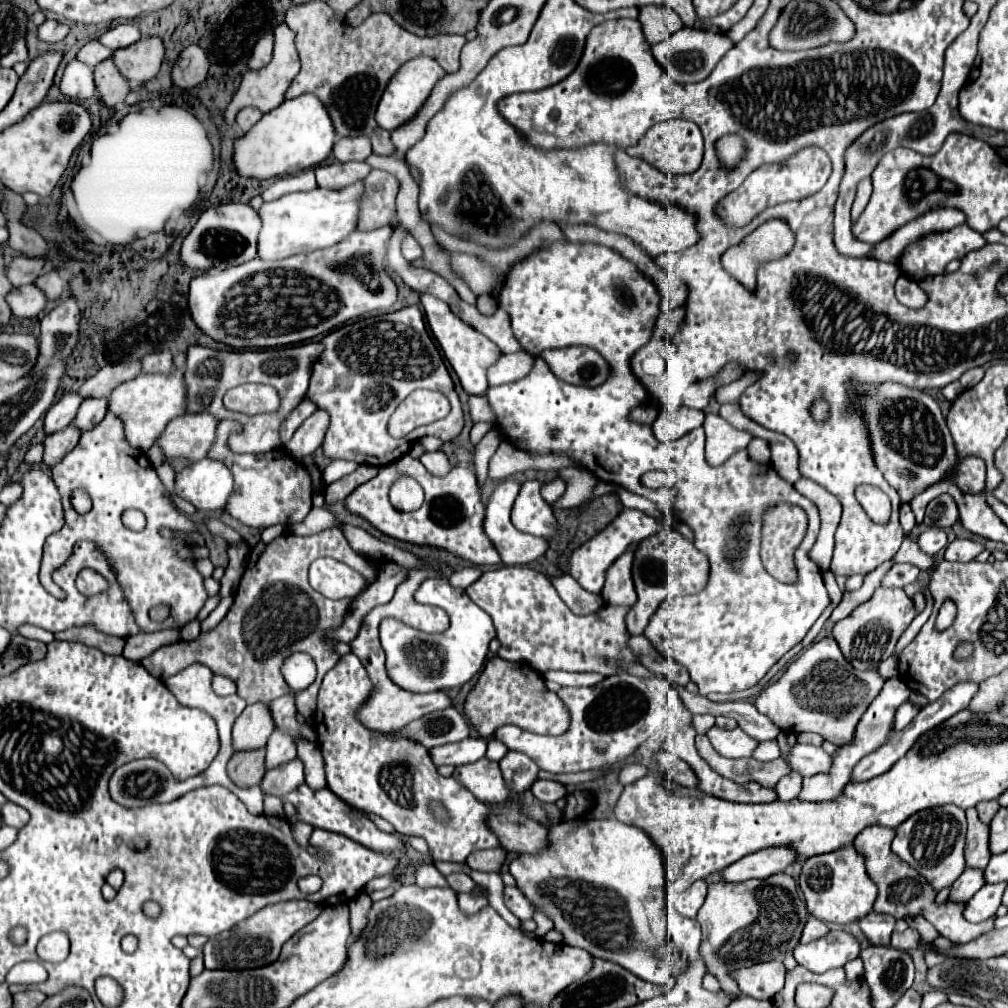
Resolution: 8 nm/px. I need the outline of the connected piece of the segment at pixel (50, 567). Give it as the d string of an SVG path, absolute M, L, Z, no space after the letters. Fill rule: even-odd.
M108 413L100 425L82 433L78 445L64 457L62 463L54 465L52 479L62 497L66 523L44 543L40 583L48 589L48 593L58 599L66 597L66 593L54 585L52 571L66 561L76 541L92 541L96 543L98 551L110 561L110 569L114 569L116 581L122 587L136 625L144 633L154 633L170 627L182 629L188 621L196 619L208 595L202 575L198 569L194 569L192 545L182 539L164 539L158 533L160 527L172 527L174 531L190 533L196 531L196 525L184 513L178 513L164 497L164 485L150 465L146 453L126 445L126 439L122 437L122 421L118 421L118 417L110 417ZM78 487L86 489L94 503L92 509L84 515L76 513L70 505L70 493ZM124 509L138 509L146 515L148 523L144 531L134 533L122 525L120 515ZM160 603L170 605L172 615L162 623L156 623L148 617L148 611Z

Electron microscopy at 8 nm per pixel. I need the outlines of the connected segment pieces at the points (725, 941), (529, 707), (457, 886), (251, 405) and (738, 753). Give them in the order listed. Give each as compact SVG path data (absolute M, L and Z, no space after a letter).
M774 873L768 879L750 879L744 883L712 883L700 907L696 921L702 927L700 955L708 971L720 981L722 989L734 999L742 997L738 985L726 977L730 969L772 961L792 951L808 921L806 905L800 897L796 881L788 873Z
M498 655L486 661L482 677L478 677L476 687L466 697L464 713L484 739L490 739L502 725L516 725L538 735L560 735L570 723L566 707L562 705L562 701L558 701L558 695L546 687L538 671L534 671L526 663L504 661Z
M452 873L448 877L448 883L450 883L450 887L456 893L468 893L468 891L472 891L476 887L476 883L472 881L472 877L466 875L466 873Z
M246 383L246 385L230 389L224 395L224 407L244 415L276 413L280 409L280 395L270 385Z
M710 727L706 737L724 757L752 757L752 751L758 745L758 741L748 737L740 727L733 730Z

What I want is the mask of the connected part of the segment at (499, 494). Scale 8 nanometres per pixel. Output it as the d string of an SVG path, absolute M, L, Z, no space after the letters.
M512 479L500 481L498 487L495 488L490 503L485 510L484 531L490 537L490 543L494 545L494 549L498 551L500 559L504 565L520 565L520 563L530 563L534 559L538 559L540 555L544 555L544 551L548 549L548 543L542 537L534 537L534 535L526 535L522 531L518 531L512 521L510 521L510 511L514 505L514 501L519 493L520 485Z

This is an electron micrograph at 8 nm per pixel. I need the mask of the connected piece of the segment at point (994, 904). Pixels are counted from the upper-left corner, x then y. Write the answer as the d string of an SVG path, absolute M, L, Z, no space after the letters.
M1006 883L1002 885L984 885L964 907L964 919L970 923L982 923L990 919L1002 901L1002 889L1006 889Z

